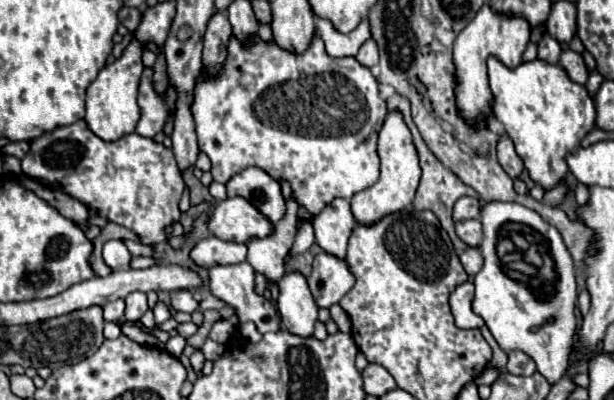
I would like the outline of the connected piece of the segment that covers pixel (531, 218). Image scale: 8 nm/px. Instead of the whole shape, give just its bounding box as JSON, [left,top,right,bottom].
[473,202,577,384]

